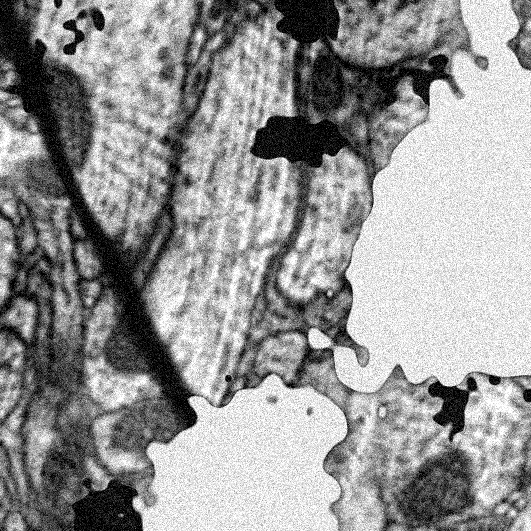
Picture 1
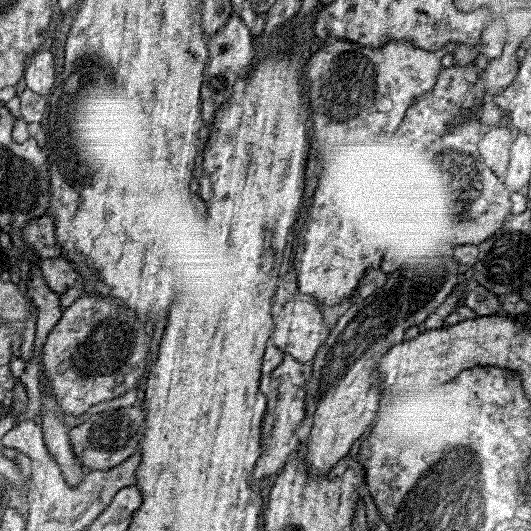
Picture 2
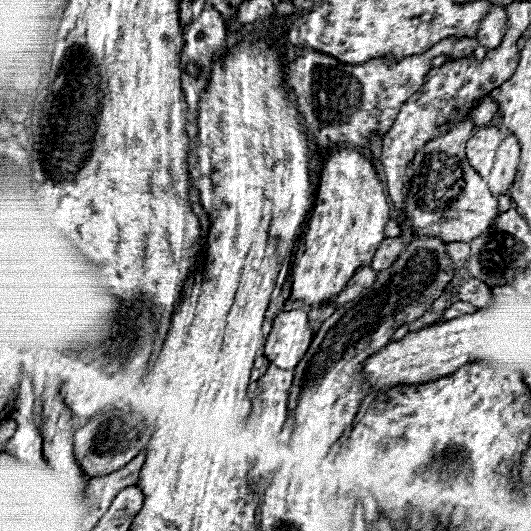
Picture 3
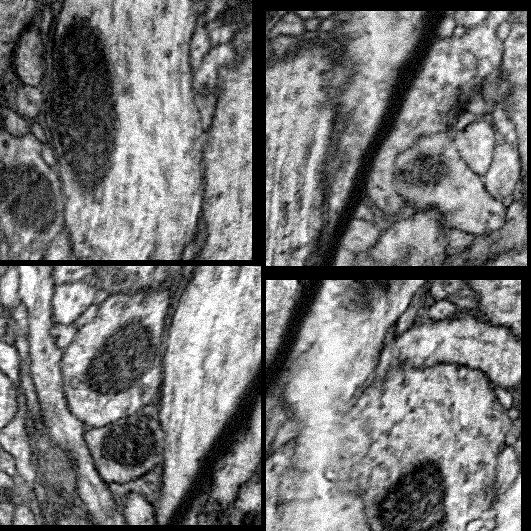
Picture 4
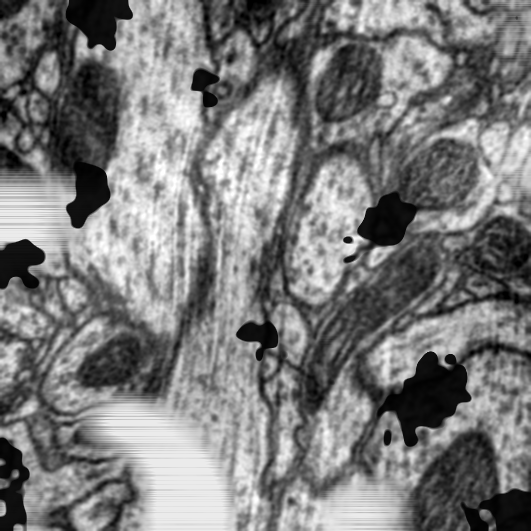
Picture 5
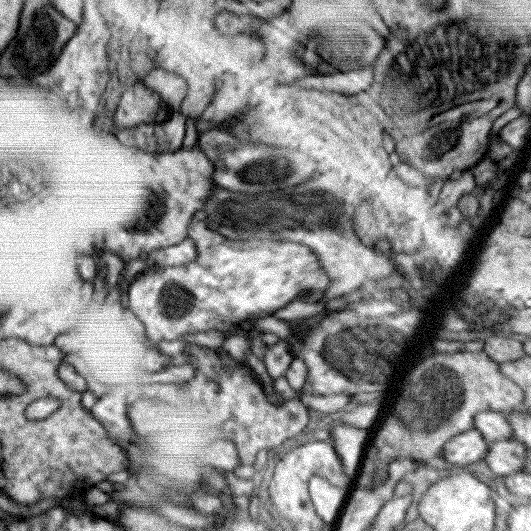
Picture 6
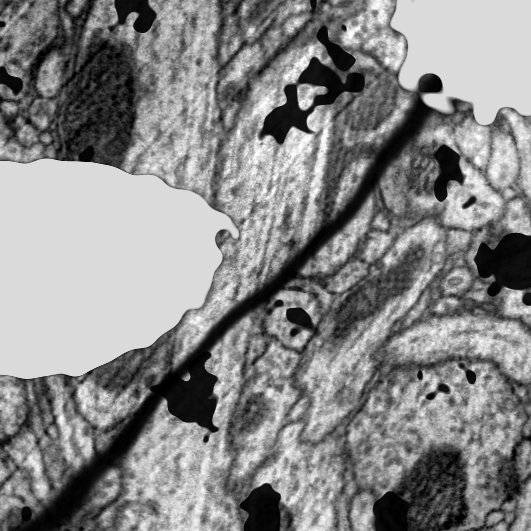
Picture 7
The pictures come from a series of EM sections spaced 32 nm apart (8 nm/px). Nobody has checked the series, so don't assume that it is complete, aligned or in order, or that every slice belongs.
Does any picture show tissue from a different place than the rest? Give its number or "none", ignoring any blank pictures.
6

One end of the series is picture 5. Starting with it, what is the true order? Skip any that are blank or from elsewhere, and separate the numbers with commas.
5, 2, 3, 7, 4, 1

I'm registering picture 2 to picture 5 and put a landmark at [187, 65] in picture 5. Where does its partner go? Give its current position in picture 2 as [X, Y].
[181, 54]

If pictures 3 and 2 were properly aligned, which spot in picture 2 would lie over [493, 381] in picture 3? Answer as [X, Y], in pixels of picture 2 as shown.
[492, 390]

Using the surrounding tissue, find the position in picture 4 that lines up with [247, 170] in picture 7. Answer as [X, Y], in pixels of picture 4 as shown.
[231, 173]

